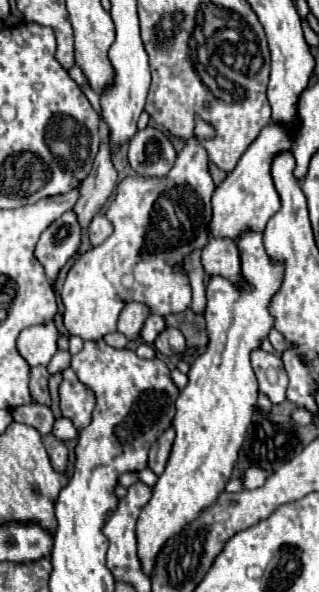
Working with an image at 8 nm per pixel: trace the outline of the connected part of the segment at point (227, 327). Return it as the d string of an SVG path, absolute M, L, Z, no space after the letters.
M245 231L237 239L239 255L241 255L241 277L245 283L251 285L251 291L241 291L235 283L231 283L225 277L211 277L207 283L207 307L205 307L205 329L207 329L207 349L203 355L197 355L197 359L191 363L191 369L187 373L189 383L177 397L177 413L173 419L173 427L177 431L171 457L167 461L167 467L163 475L159 477L157 485L153 487L153 497L143 507L139 521L137 521L137 547L139 547L139 559L143 561L143 571L151 575L151 569L155 567L155 553L159 553L159 545L167 541L167 537L173 537L187 525L187 521L193 521L207 505L215 503L215 497L225 489L235 461L237 453L241 449L247 425L251 423L251 417L257 407L257 379L251 369L251 351L261 347L261 341L267 339L271 327L273 327L273 315L269 311L273 295L279 291L283 283L283 263L273 261L265 247L263 247L263 235L259 231Z

